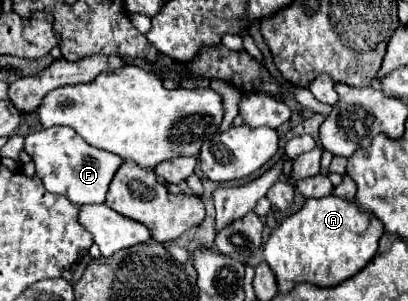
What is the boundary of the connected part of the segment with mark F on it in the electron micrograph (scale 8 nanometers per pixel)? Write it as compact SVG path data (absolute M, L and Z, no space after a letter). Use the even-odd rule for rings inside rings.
M54 126L28 134L23 149L34 160L36 174L42 178L46 190L66 196L74 204L102 204L116 170L124 162L112 152L86 144L86 140L68 126Z

